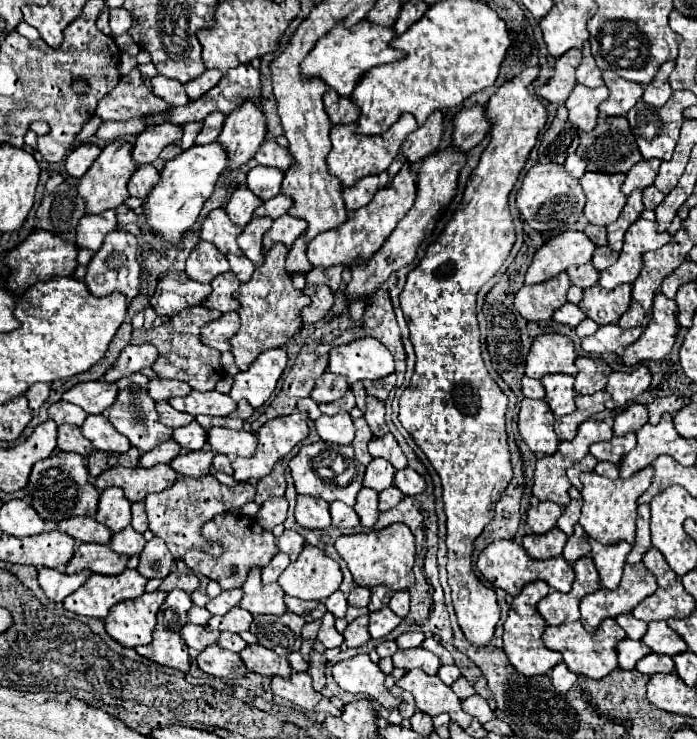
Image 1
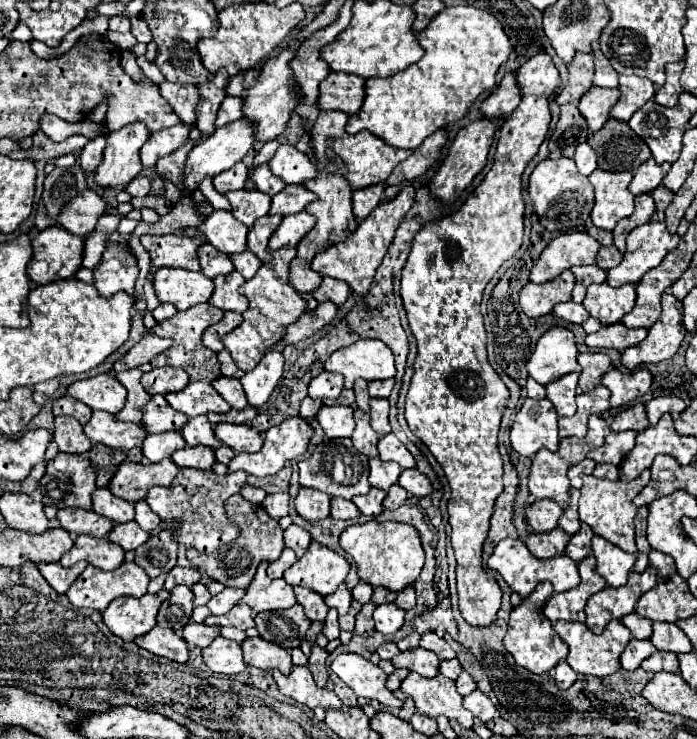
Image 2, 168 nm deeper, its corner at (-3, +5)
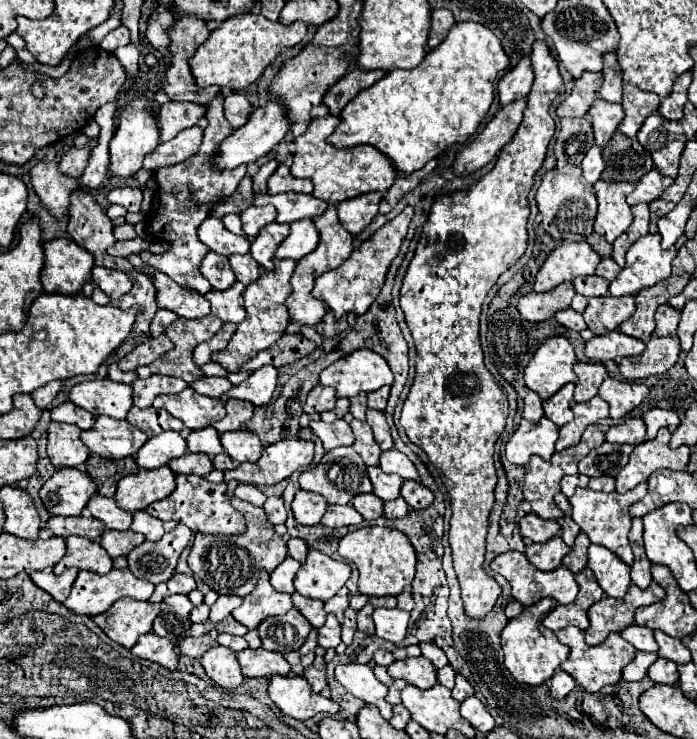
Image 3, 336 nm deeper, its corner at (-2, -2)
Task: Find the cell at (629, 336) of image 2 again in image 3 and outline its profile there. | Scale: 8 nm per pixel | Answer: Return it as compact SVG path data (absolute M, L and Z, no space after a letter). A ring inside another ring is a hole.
M611 331L607 335L599 335L599 337L593 337L591 341L585 343L585 355L591 359L591 361L619 361L623 357L631 357L631 355L641 355L645 349L645 343L635 339L635 337L629 337L629 335L623 335L621 331Z

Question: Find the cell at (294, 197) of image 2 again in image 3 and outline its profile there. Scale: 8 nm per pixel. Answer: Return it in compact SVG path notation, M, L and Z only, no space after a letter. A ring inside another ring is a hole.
M283 193L283 195L255 195L255 205L273 205L277 209L279 223L293 223L297 219L313 219L321 215L327 209L327 203L323 199L317 199L315 195L303 195L303 193Z

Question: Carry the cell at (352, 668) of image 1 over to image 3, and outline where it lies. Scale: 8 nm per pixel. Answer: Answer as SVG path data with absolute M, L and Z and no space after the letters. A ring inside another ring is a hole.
M359 663L337 665L335 679L355 697L363 699L369 705L375 705L385 719L391 719L393 705L385 701L387 687L381 681L377 681L377 677L373 675L373 669L369 665L359 665Z

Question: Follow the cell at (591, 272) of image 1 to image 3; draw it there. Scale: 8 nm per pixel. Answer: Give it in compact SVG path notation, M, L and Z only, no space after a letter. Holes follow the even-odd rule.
M587 275L587 277L575 277L573 279L575 291L585 295L585 297L599 297L599 295L607 295L609 289L609 281L599 277L599 275Z

